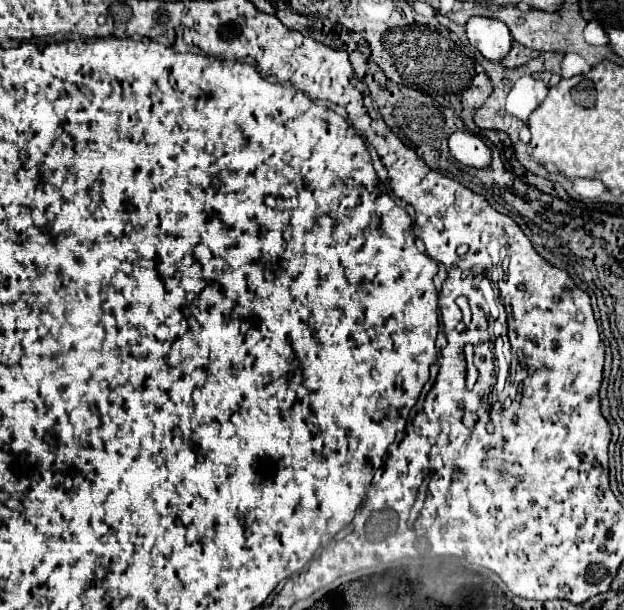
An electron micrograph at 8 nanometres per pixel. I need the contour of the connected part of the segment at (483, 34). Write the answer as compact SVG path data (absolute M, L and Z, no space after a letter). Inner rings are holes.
M471 17L467 23L469 43L489 61L501 61L511 49L509 27L499 19Z

